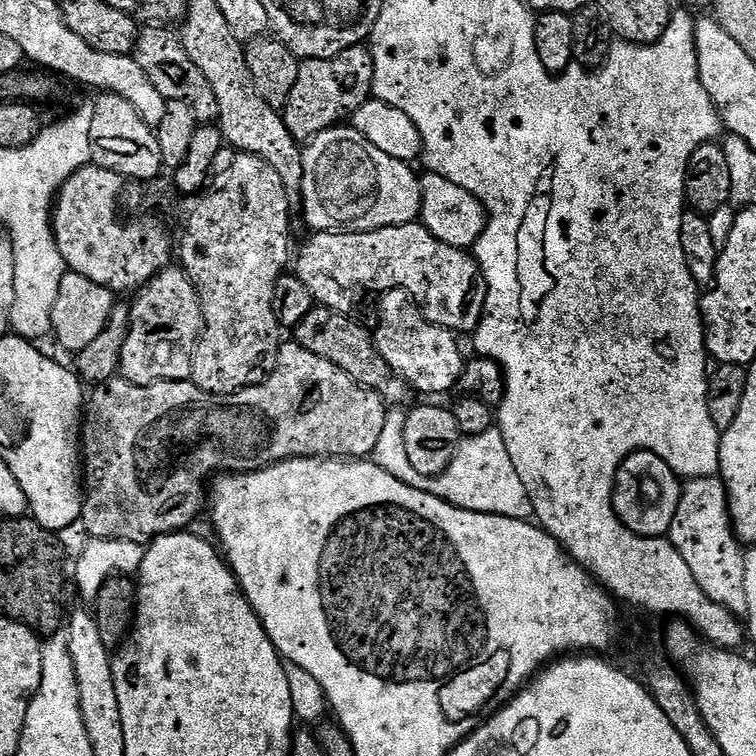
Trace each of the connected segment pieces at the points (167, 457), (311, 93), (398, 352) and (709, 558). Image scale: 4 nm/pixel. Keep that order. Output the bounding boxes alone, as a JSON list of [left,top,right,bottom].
[[82,342,390,546],[282,46,372,143],[374,288,466,392],[667,476,747,617]]

